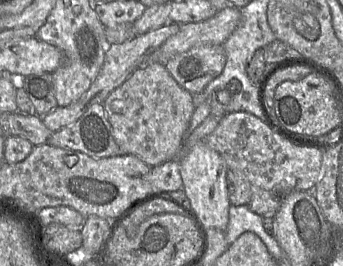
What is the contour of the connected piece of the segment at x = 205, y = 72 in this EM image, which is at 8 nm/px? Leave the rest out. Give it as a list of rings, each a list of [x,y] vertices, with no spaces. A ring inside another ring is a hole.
[[[203,45],[174,56],[165,66],[180,86],[196,95],[222,73],[225,63],[224,45]]]

